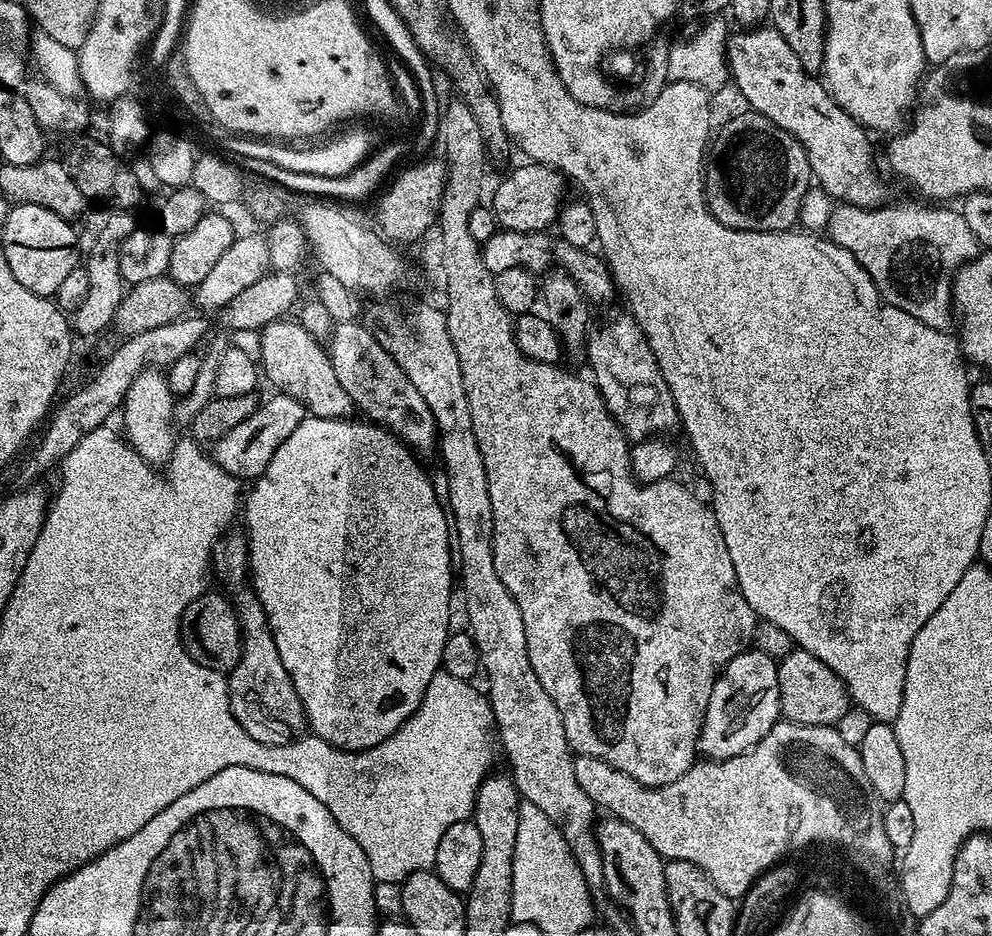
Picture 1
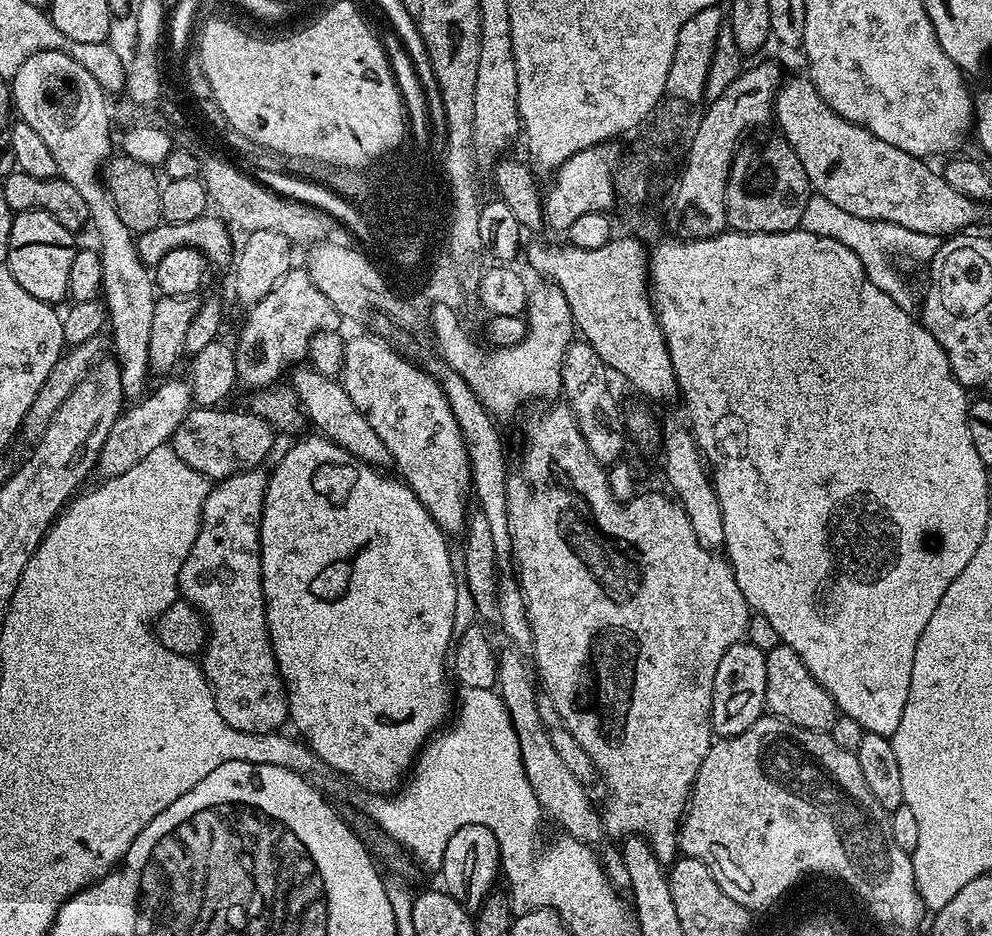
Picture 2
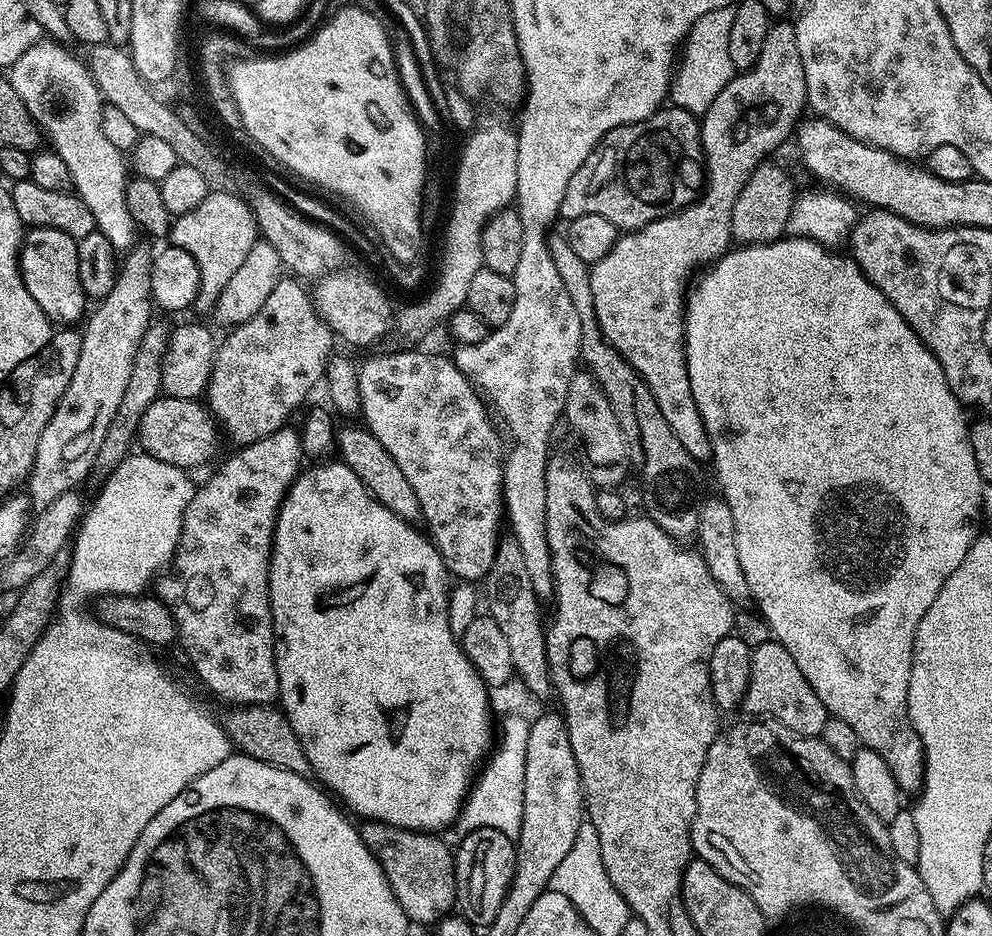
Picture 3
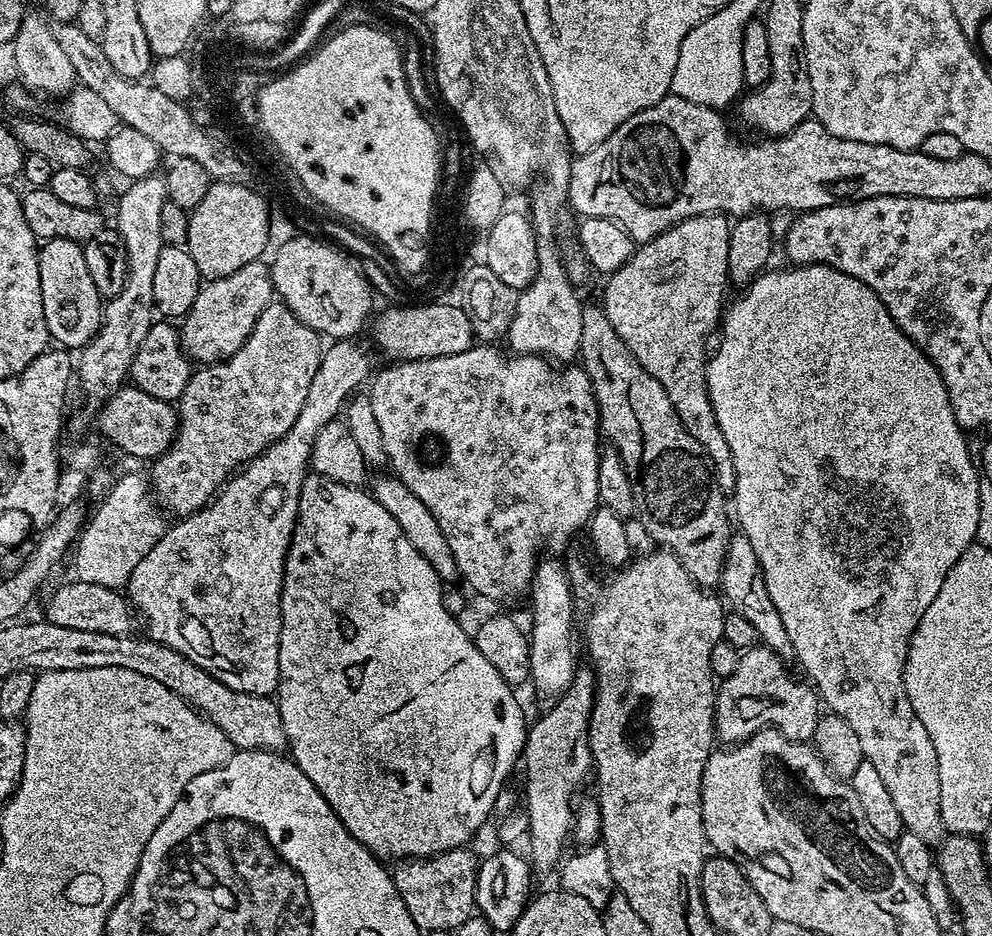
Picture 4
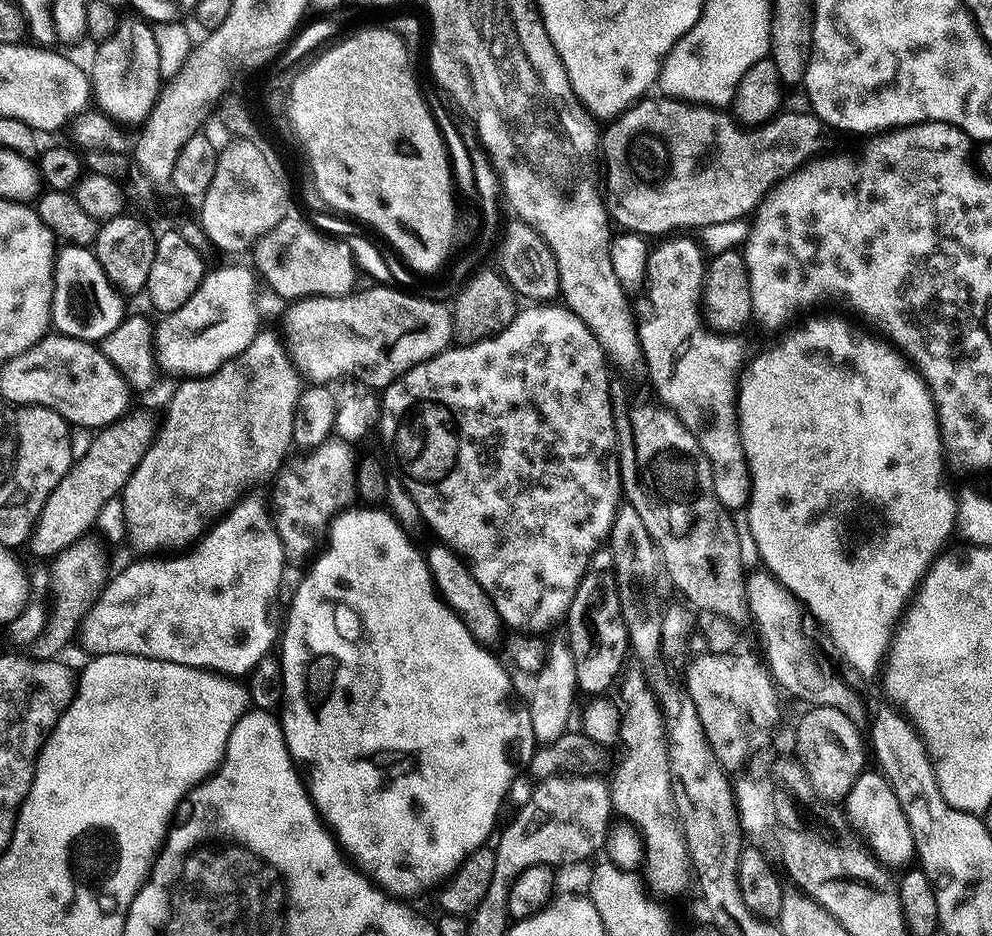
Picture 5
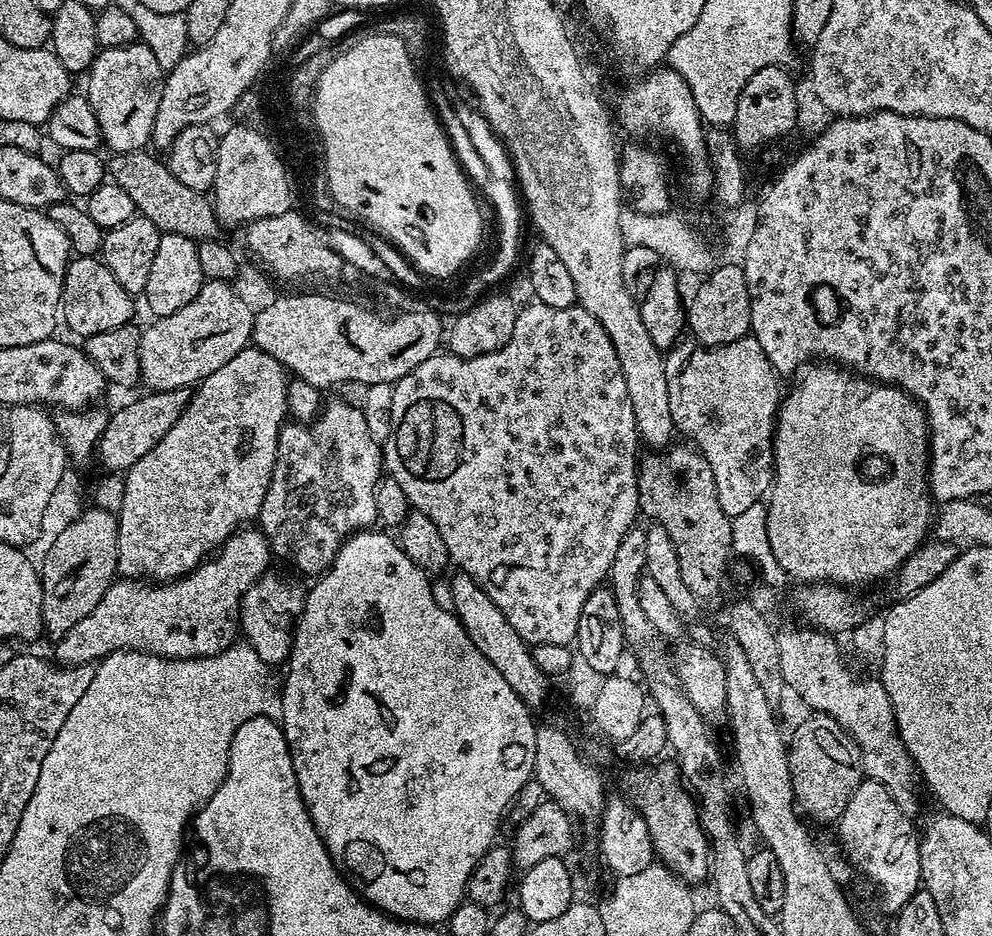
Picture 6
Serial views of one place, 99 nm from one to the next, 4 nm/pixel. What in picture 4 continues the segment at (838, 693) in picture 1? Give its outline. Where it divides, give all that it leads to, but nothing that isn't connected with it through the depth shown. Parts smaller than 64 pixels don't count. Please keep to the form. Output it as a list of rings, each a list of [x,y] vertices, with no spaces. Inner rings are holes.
[[[745,648],[739,653],[733,672],[719,681],[714,736],[721,745],[739,744],[769,726],[791,740],[811,741],[816,721],[822,715],[822,701],[811,683],[795,680],[780,660],[783,659],[769,648]]]

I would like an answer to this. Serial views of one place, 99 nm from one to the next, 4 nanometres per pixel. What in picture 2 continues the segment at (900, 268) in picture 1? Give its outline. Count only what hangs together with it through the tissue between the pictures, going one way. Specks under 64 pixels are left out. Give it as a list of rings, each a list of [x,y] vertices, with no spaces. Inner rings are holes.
[[[812,194],[806,202],[806,210],[800,219],[800,228],[810,234],[818,234],[822,238],[834,238],[834,242],[842,242],[846,250],[850,250],[862,262],[866,274],[874,282],[874,286],[891,298],[900,306],[911,309],[916,302],[911,290],[906,286],[896,268],[896,256],[910,256],[923,262],[931,261],[934,253],[941,246],[941,239],[934,235],[918,234],[917,231],[907,230],[897,223],[882,222],[881,220],[867,220],[858,218],[848,211],[834,206],[827,198]]]

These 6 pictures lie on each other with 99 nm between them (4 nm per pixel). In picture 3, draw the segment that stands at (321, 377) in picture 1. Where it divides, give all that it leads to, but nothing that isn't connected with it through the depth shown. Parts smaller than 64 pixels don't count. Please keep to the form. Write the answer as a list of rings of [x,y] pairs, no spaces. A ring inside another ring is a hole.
[[[354,422],[345,423],[348,425],[345,428],[343,425],[336,434],[336,448],[338,453],[340,452],[339,459],[347,464],[350,470],[354,470],[354,474],[358,474],[362,486],[368,488],[368,492],[379,504],[386,506],[403,520],[419,521],[421,515],[418,494],[414,494],[414,489],[410,487],[406,474],[402,474],[398,462],[394,462],[393,456],[390,455],[390,450],[386,450],[386,446],[382,446],[382,442],[374,438],[374,434],[367,426],[350,423]]]

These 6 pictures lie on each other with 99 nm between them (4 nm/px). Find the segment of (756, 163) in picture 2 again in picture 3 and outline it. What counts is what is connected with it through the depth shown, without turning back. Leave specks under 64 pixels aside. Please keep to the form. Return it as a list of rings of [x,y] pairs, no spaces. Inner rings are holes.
[[[772,163],[759,164],[734,201],[732,239],[737,245],[770,244],[773,240],[781,239],[788,231],[790,210],[796,201],[798,187],[782,165]]]

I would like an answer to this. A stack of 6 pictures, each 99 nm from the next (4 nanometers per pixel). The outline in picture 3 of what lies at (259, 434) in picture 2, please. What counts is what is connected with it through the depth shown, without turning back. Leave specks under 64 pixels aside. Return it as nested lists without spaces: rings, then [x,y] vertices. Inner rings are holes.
[[[161,395],[160,399],[152,403],[150,410],[146,410],[146,414],[142,414],[138,444],[139,447],[140,444],[144,447],[141,449],[149,456],[158,458],[162,462],[170,462],[185,470],[193,470],[192,468],[200,468],[215,458],[216,451],[220,448],[220,436],[222,440],[222,432],[217,425],[215,416],[199,399],[187,400],[186,398]]]

